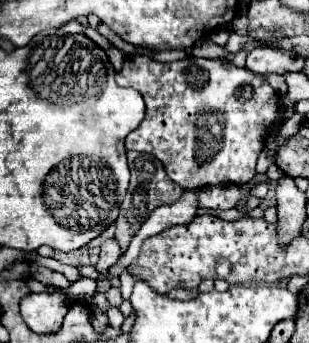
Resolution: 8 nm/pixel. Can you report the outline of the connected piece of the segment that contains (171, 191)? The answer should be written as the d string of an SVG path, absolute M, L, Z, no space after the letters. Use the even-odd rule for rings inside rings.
M127 152L127 158L129 158L129 168L131 168L131 182L129 182L129 190L127 190L127 196L121 204L121 210L119 210L119 218L115 222L117 230L115 230L115 240L119 242L121 246L121 252L127 252L129 248L129 242L131 238L139 232L141 224L149 218L149 214L157 208L157 206L163 206L163 204L173 204L181 198L181 194L185 192L181 186L177 186L163 170L163 164L153 158L151 154L143 154L143 152Z

